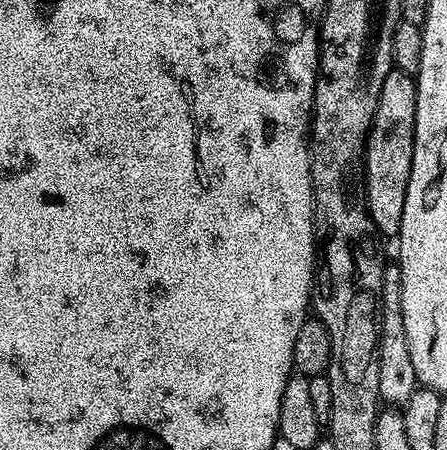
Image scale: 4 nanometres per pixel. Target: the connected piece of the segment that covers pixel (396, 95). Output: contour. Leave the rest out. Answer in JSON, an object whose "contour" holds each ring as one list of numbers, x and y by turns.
{"contour":[[392,67,381,83,377,111,367,133,367,148,363,154,367,210,376,230,384,238,394,238,401,227,401,215,405,211,405,191,409,187,409,175,413,167,416,115,415,77]]}

